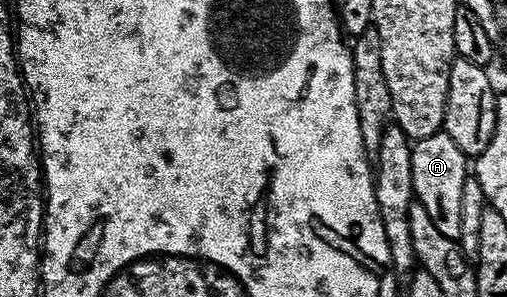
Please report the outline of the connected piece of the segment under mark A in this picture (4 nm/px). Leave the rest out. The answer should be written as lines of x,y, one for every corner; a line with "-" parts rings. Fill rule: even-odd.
442,130
422,138
412,145
412,165
414,166
415,203
426,206
426,214
441,234
451,240
460,239
462,230
462,186
470,176
470,164
464,152

